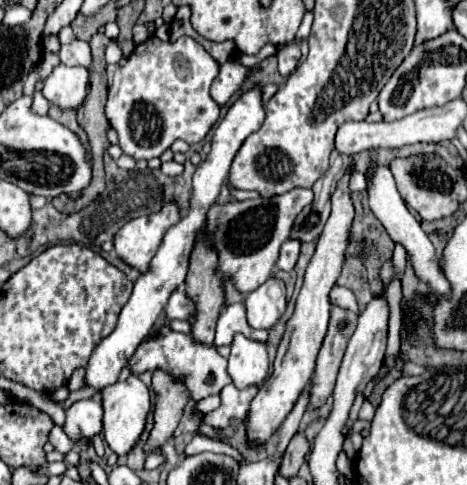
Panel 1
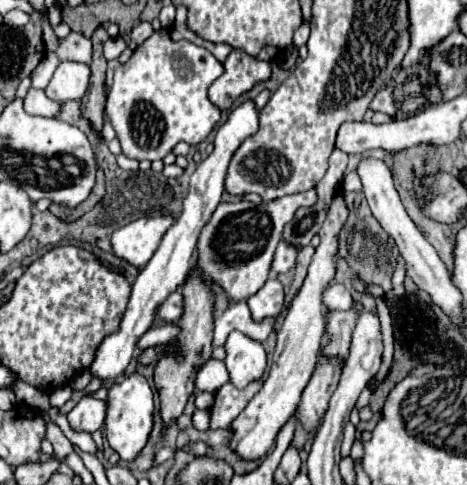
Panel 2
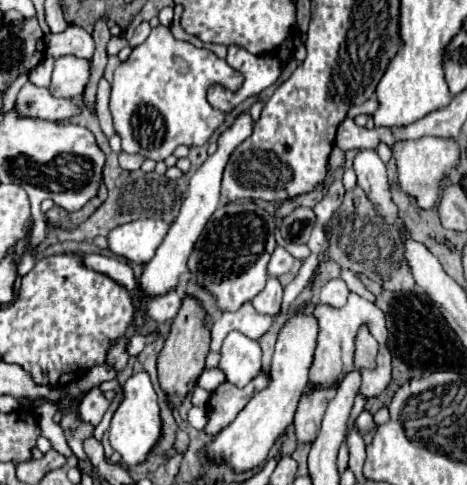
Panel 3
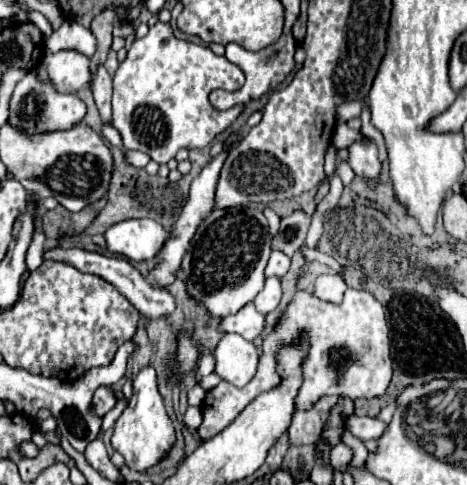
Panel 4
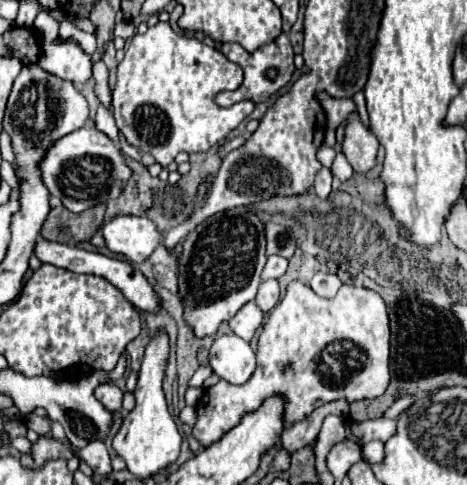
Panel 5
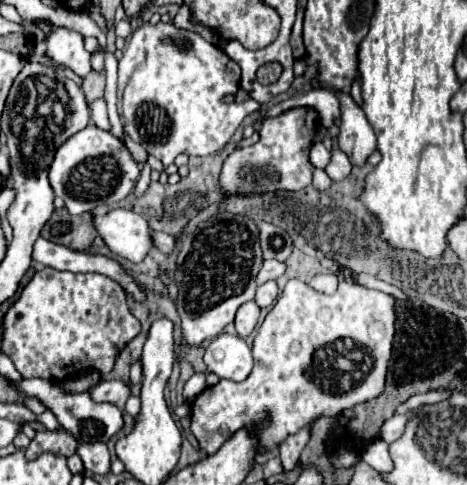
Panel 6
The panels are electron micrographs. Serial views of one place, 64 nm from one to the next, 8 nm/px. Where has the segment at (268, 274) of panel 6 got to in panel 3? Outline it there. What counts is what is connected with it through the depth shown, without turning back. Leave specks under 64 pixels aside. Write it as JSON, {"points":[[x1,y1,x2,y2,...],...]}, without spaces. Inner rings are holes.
{"points":[[278,246,278,248,274,250,270,262,268,262,268,274,270,274,270,276,282,276,282,274,290,272,292,264,294,264,292,254,290,254,286,248]]}

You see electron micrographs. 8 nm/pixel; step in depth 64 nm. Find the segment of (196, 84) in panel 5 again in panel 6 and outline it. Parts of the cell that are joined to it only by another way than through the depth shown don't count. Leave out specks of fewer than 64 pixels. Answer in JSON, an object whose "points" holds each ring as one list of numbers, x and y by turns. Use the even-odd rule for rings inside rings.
{"points":[[144,22,138,30,132,32,132,38,124,48,124,56,118,62,118,80,124,82,120,96,120,118,124,132,142,144,148,154,162,160,164,166,172,164,174,158,184,152,188,156,218,154,230,142,240,122,248,114,260,110,260,104,256,100,246,100,242,104,224,102,224,96,234,94,240,86,240,66,230,60,222,48,206,42,192,30,176,28,172,22]]}

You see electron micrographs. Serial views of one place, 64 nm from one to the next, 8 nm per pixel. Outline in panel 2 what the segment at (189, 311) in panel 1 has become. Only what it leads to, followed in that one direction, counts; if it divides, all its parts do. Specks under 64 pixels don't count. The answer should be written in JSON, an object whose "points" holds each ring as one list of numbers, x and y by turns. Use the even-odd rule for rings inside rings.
{"points":[[172,292,156,310,156,316,164,322,176,322,182,316,184,310,184,302,182,302,182,294,180,292]]}

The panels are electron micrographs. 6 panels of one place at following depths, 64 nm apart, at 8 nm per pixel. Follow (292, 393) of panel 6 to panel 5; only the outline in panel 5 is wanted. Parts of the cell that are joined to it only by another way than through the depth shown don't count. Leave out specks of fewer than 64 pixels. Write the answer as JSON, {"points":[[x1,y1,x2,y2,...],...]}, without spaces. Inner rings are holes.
{"points":[[294,280,288,284,284,298,270,312,258,336,256,360,258,360,256,370,246,384,236,386,226,380,220,380,216,386,204,390,202,398,196,404,198,420,192,428,192,434,202,448,208,448,212,442,220,440,228,430,232,430,242,420,244,414,254,412,256,408,260,408,260,404,266,398,272,398,272,396,278,396,284,400,282,420,286,426,292,426,308,418,316,408,334,400,346,400,348,404,352,404,358,400,382,396,390,382,390,370,388,370,390,318,388,318,386,302,378,292,368,288,356,288,350,284,342,284,342,288,338,290,334,298,322,298,316,292,312,292,310,286],[346,342,350,342,348,348,344,348]]}

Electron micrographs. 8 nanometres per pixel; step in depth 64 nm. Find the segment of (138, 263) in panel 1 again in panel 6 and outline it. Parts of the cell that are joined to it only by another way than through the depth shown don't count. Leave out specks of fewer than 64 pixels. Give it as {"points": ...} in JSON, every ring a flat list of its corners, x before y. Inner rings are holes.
{"points":[[114,208,106,214,96,214,92,224,106,246,130,262,142,262,152,248,148,222,132,210]]}

